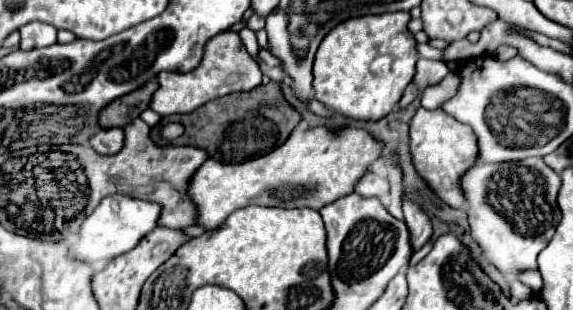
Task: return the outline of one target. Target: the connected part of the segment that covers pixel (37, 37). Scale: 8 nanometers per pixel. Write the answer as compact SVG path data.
M31 22L27 26L21 26L19 32L21 32L21 50L33 50L57 42L55 40L57 30L45 22Z

